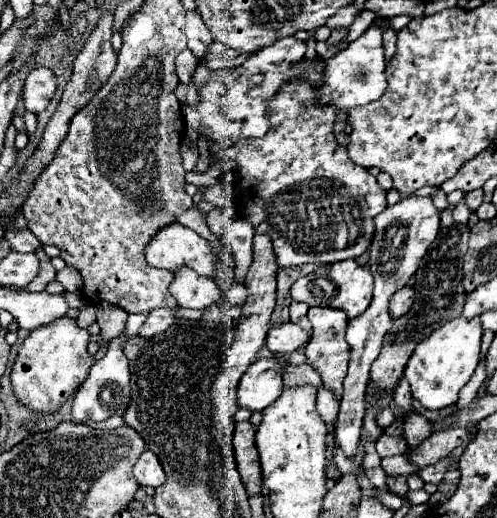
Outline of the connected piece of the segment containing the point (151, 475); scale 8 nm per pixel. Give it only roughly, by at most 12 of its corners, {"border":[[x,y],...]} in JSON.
{"border":[[151,451],[139,457],[133,473],[139,485],[165,483],[163,467]]}

